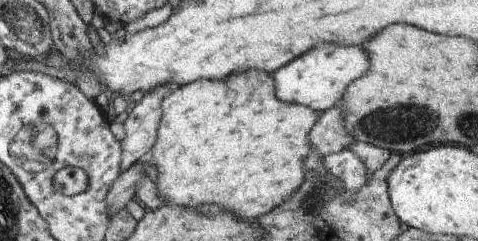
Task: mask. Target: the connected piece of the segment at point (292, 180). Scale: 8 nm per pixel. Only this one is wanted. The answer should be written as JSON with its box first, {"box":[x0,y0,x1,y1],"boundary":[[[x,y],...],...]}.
{"box":[148,68,320,220],"boundary":[[[255,68],[222,80],[198,79],[173,88],[163,98],[157,139],[148,157],[157,168],[158,195],[165,198],[163,204],[196,210],[200,205],[218,205],[242,220],[257,219],[291,198],[306,180],[305,159],[314,150],[309,134],[320,117],[309,106],[279,99],[272,73]]]}

